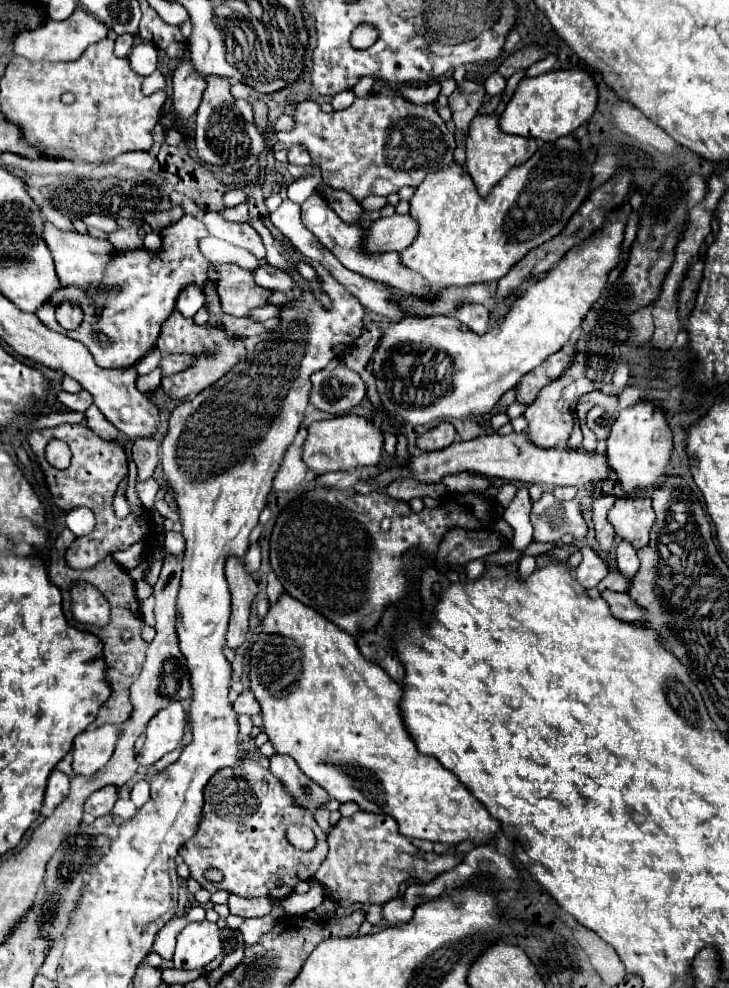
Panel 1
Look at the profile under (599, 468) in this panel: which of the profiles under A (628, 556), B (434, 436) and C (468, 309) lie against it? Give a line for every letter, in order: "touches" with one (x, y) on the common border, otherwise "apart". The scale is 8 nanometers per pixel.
A: apart
B: touches (438, 449)
C: apart

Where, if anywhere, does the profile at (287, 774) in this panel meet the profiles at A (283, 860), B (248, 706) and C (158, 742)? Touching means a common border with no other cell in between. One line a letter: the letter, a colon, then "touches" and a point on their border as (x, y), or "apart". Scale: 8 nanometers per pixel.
A: touches (285, 787)
B: apart
C: apart

